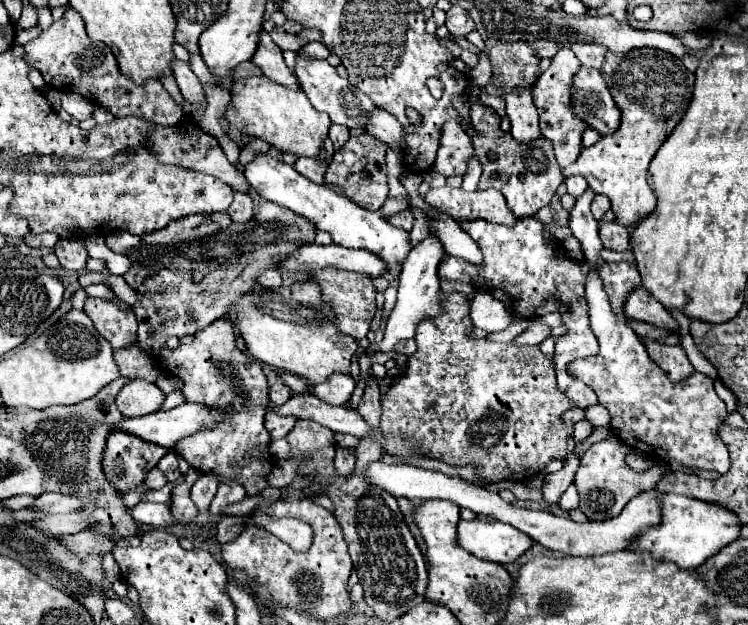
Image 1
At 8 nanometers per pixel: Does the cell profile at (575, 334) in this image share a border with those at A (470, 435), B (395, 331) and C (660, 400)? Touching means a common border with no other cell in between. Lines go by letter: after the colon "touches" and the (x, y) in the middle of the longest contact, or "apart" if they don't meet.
A: touches (558, 385)
B: touches (437, 270)
C: touches (593, 335)

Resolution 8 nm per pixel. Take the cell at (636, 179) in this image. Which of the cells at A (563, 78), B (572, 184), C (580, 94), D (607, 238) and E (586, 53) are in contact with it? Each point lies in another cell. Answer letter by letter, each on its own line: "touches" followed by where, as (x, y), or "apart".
A: touches (575, 160)
B: touches (579, 175)
C: touches (614, 100)
D: touches (622, 223)
E: touches (604, 60)

